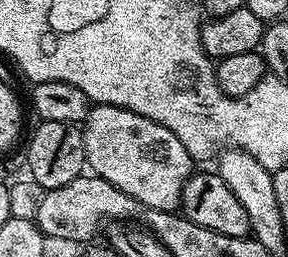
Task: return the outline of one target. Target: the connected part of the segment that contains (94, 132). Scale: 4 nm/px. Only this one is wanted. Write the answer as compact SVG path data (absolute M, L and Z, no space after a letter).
M95 105L81 128L87 165L94 176L125 191L146 209L174 210L179 205L179 197L193 172L193 159L169 127L116 105Z

